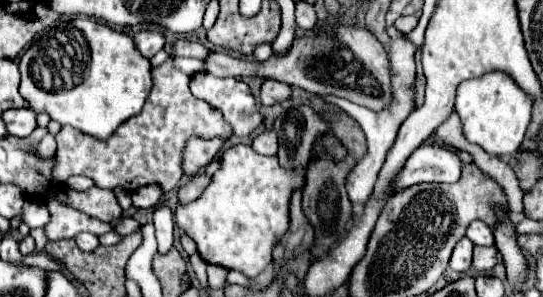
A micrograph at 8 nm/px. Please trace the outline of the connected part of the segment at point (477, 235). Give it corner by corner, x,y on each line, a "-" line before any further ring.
473,221
467,229
467,237
475,243
475,245
493,245
495,243
495,237
493,237
493,231
489,225
485,225
483,221

